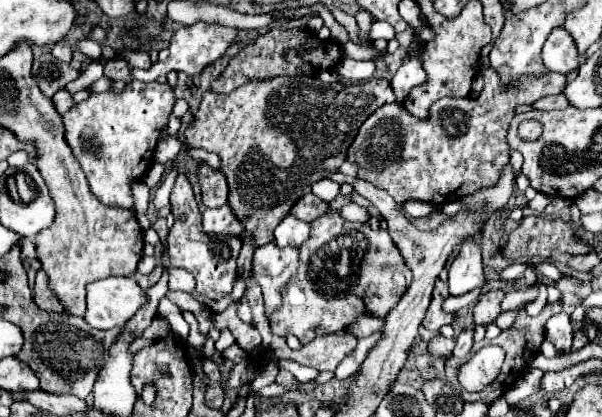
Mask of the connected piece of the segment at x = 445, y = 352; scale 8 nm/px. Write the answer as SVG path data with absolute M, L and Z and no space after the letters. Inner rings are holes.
M435 335L433 339L427 341L427 351L433 355L433 357L441 357L441 359L449 359L453 355L453 343L455 339L447 339L447 337L441 337L441 335Z

